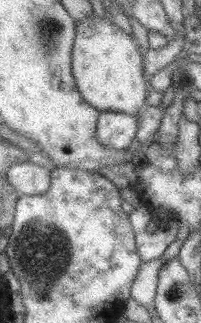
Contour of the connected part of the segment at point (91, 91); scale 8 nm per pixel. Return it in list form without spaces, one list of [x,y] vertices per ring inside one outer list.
[[[87,16],[77,20],[71,48],[71,73],[81,97],[100,111],[116,111],[138,116],[146,106],[148,88],[142,75],[142,57],[132,37],[107,17]]]

